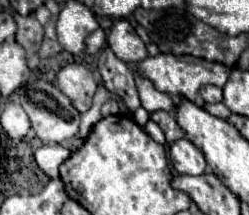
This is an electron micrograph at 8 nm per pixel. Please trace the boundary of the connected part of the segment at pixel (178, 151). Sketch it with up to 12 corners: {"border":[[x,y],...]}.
{"border":[[188,139],[174,141],[168,157],[180,175],[206,173],[202,151]]}

